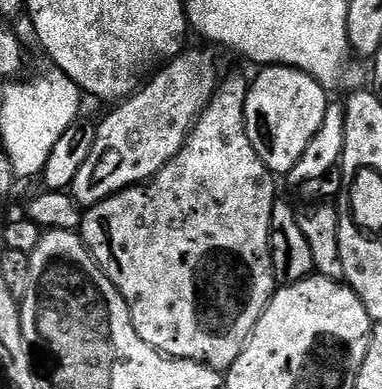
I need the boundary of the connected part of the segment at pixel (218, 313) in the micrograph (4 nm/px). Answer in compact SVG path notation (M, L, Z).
M231 77L222 82L216 88L215 96L207 104L206 109L199 116L195 126L191 128L191 134L187 136L187 142L181 147L181 151L161 170L157 176L141 185L132 185L130 189L123 189L113 194L109 199L90 206L83 213L81 236L84 243L95 256L95 262L103 268L103 273L117 287L117 291L127 301L131 308L131 322L149 343L157 351L161 351L166 357L180 357L186 361L200 361L202 365L208 365L211 369L226 371L241 355L246 347L251 332L257 327L265 307L275 294L277 282L275 272L271 266L271 216L277 200L275 194L276 178L265 167L265 163L253 151L253 143L249 143L247 124L245 123L245 103L249 88L248 78Z

